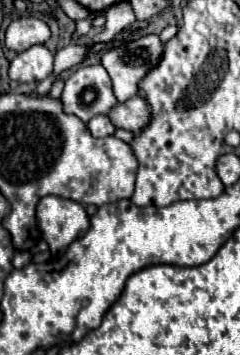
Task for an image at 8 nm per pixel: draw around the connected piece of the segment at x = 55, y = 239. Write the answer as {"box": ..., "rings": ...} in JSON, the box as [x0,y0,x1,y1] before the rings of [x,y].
{"box":[37,195,89,253],"rings":[[[47,195],[37,203],[37,225],[49,251],[63,253],[89,227],[89,217],[77,201]]]}

